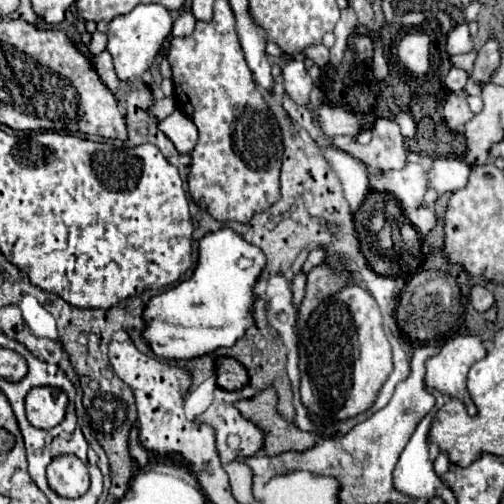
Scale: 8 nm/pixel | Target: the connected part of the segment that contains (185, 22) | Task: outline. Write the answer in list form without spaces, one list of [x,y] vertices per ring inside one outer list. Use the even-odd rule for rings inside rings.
[[[184,11],[176,21],[174,21],[174,29],[172,29],[172,37],[186,37],[192,33],[196,25],[196,19],[192,17],[190,11]]]

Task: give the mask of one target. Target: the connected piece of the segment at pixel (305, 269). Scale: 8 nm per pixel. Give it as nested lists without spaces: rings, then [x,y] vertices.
[[[314,249],[314,251],[310,251],[306,263],[302,265],[302,273],[304,273],[304,275],[310,273],[310,271],[312,271],[316,265],[320,265],[322,261],[324,261],[324,251],[322,251],[322,249]]]

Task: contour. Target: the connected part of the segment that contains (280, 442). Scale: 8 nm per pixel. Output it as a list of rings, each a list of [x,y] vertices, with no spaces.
[[[264,389],[252,399],[236,401],[234,407],[264,433],[262,451],[266,455],[280,455],[286,451],[306,451],[314,445],[316,433],[296,429],[276,413],[276,391]]]

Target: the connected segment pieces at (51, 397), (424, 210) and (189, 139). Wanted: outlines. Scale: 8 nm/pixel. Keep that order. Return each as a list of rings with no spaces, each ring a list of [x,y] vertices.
[[[34,387],[26,395],[26,417],[38,429],[56,427],[66,415],[66,395],[52,387]]]
[[[416,207],[412,211],[406,211],[406,219],[420,235],[426,235],[436,225],[436,215],[428,207]]]
[[[172,113],[158,123],[158,129],[174,143],[178,153],[190,153],[198,141],[196,127],[182,113]]]

